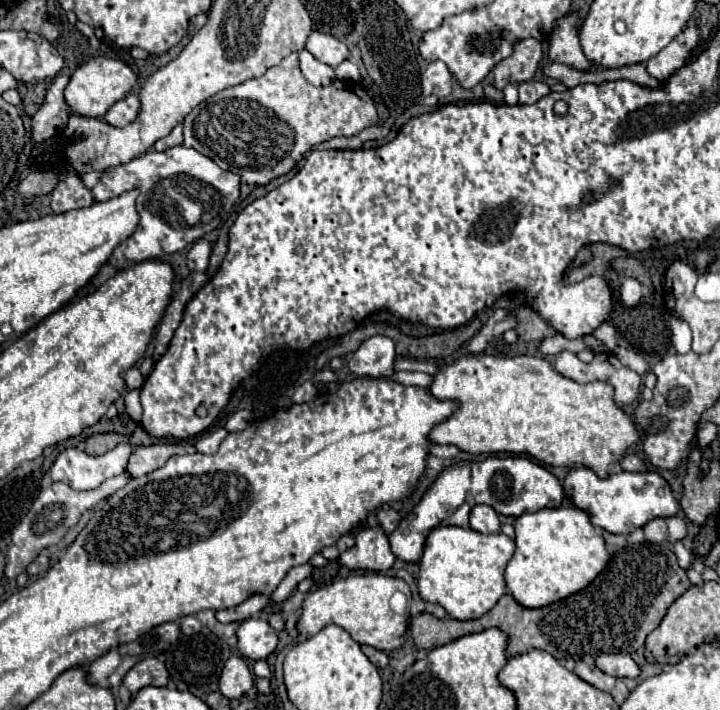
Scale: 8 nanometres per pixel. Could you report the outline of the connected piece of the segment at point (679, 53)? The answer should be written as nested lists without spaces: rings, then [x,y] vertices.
[[[697,25],[685,27],[685,31],[679,37],[675,37],[659,55],[651,57],[645,63],[649,75],[655,77],[657,81],[661,81],[661,85],[663,85],[675,71],[679,71],[687,63],[691,51],[697,47],[697,43],[699,43],[699,27]]]

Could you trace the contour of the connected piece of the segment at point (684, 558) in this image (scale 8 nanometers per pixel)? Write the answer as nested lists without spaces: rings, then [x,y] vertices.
[[[683,541],[675,542],[674,546],[675,546],[675,554],[677,556],[678,564],[684,570],[689,569],[692,552],[684,546]]]

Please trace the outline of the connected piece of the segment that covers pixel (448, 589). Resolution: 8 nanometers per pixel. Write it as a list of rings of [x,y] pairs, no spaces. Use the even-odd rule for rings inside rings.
[[[437,527],[425,541],[423,557],[419,561],[419,595],[425,601],[439,603],[447,615],[459,621],[479,619],[505,595],[505,567],[515,553],[515,541],[507,535],[483,535],[473,529]]]

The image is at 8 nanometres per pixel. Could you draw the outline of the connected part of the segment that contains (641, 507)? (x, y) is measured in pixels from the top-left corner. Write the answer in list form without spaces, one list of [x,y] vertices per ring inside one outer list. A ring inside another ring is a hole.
[[[573,467],[563,481],[563,489],[565,489],[565,495],[573,499],[575,507],[589,513],[591,523],[595,527],[601,527],[603,531],[609,531],[609,533],[627,535],[657,517],[671,517],[681,511],[679,501],[671,493],[671,487],[667,485],[667,481],[653,471],[645,471],[645,473],[621,471],[621,473],[609,475],[607,479],[599,479],[587,467]]]

